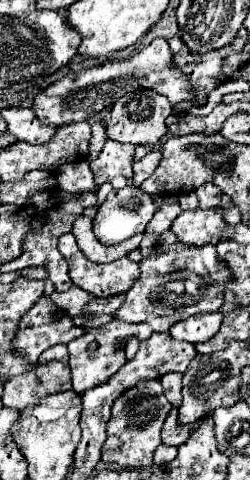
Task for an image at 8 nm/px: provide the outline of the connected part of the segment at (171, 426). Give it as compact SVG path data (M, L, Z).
M172 409L170 415L164 421L164 427L162 427L162 443L164 445L180 447L190 437L190 433L192 433L194 427L198 427L198 423L192 425L192 427L180 427L178 425L178 411Z

